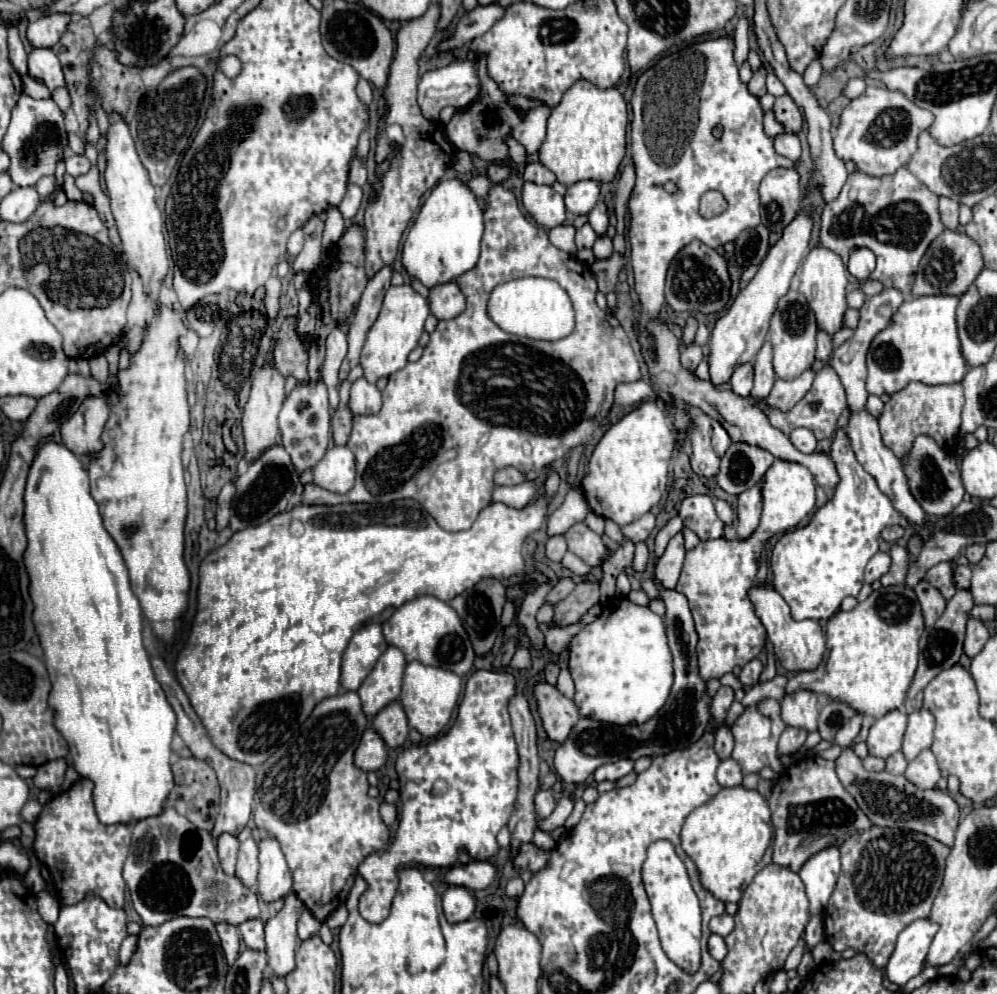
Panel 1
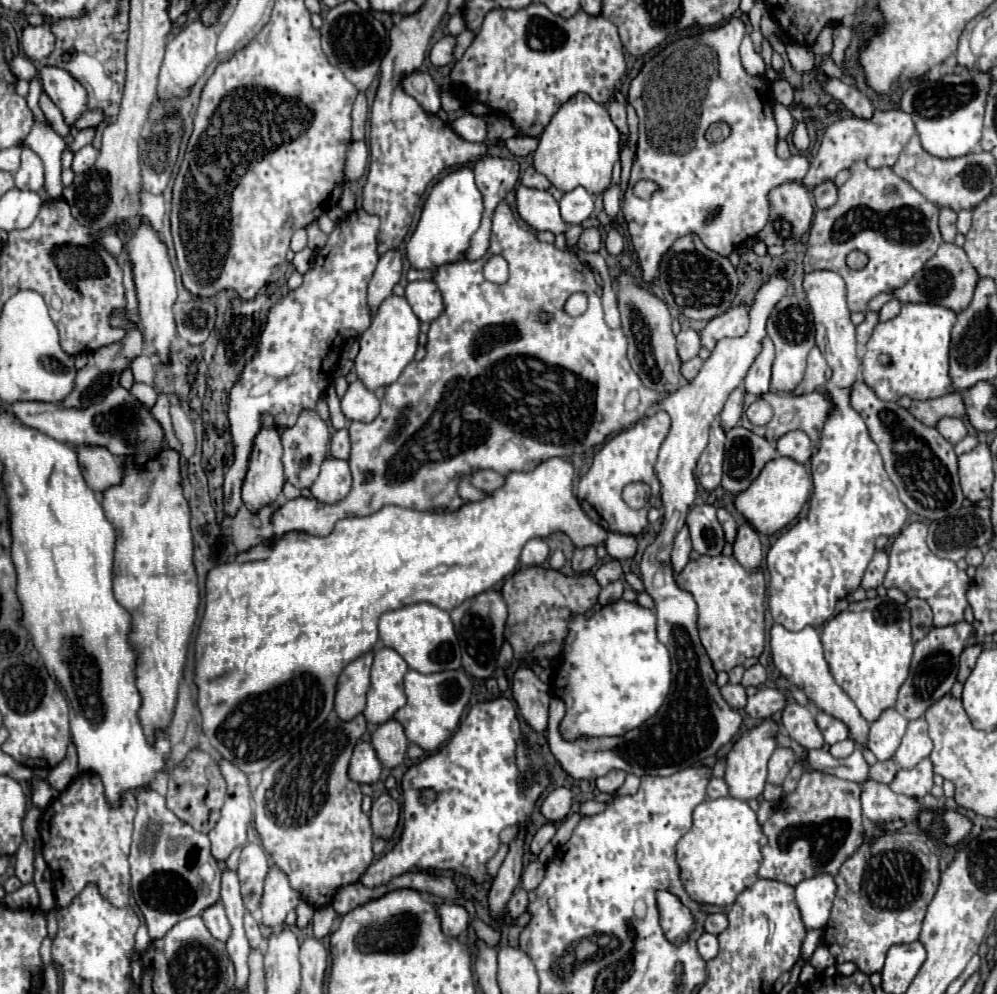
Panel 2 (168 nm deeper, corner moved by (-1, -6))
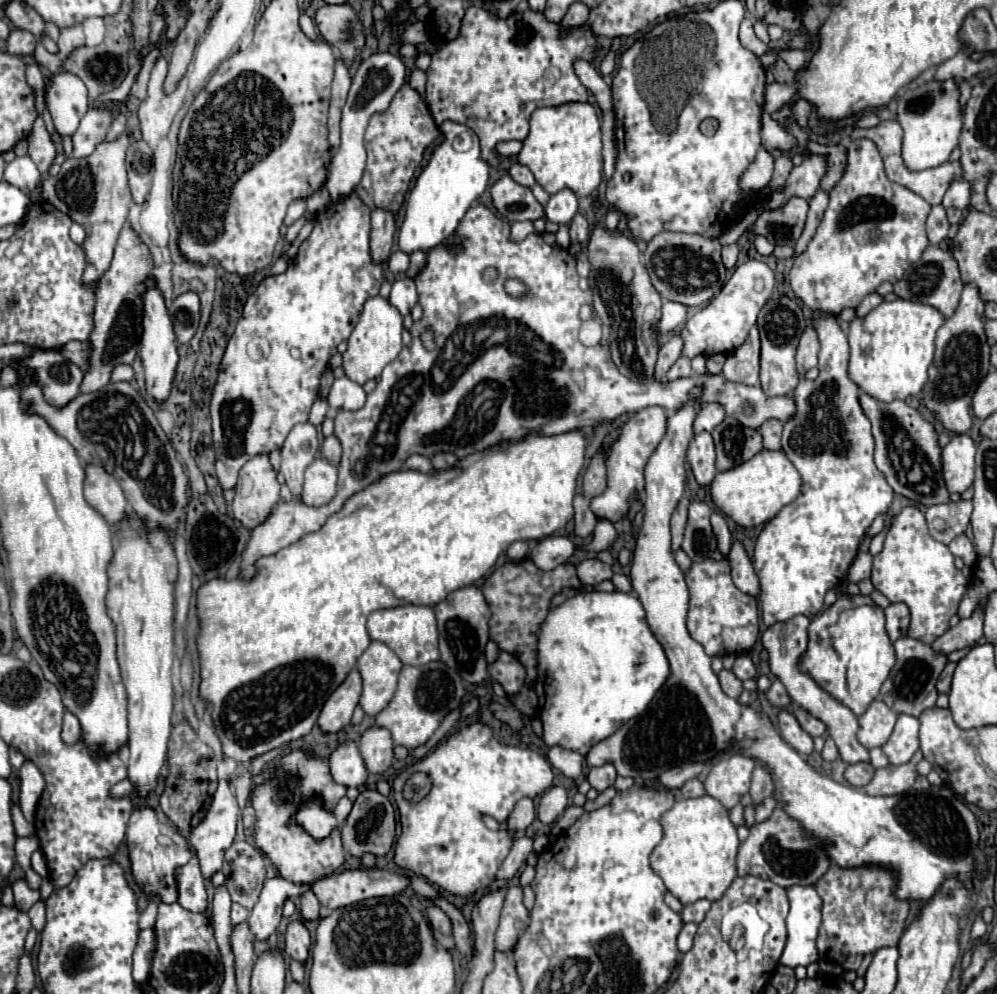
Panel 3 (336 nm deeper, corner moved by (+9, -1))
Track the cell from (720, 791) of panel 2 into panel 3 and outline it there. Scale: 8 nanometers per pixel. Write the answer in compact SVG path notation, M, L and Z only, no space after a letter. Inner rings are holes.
M690 779L686 781L682 787L680 787L680 795L682 797L702 797L706 791L704 791L704 785L698 781L698 779Z

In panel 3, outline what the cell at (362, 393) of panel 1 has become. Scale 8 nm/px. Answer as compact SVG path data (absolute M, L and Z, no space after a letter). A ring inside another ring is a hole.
M340 377L332 383L332 389L326 399L328 399L330 413L336 413L340 409L354 411L366 403L366 393L364 393L362 385L350 381L348 377Z

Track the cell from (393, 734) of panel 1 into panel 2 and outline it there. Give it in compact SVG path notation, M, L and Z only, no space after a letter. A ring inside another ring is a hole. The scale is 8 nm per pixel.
M388 720L376 728L372 734L372 746L376 754L380 754L380 762L386 768L396 768L406 758L408 738L404 734L404 728L398 720Z

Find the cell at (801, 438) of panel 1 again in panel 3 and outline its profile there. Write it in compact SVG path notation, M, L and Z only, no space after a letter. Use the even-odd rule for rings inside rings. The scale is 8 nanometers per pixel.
M778 419L764 421L760 425L760 435L764 437L764 447L766 449L780 449L780 435L782 435L782 423Z

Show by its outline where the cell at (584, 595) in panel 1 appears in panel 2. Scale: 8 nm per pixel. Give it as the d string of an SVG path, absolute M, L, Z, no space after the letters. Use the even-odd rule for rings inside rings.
M530 566L518 570L502 586L502 598L508 604L510 622L506 622L504 636L514 648L516 660L536 660L540 666L550 666L568 636L568 622L572 616L584 614L598 602L600 584L594 576L564 576L556 570Z

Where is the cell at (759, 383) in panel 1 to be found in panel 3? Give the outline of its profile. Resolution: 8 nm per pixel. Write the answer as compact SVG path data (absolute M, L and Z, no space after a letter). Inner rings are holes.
M752 327L744 345L740 345L734 353L728 355L722 375L728 381L736 381L742 385L758 385L760 383L758 357L760 357L760 339L758 339L758 329Z

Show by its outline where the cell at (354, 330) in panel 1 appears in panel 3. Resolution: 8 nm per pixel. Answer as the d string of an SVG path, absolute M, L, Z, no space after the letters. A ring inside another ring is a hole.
M372 209L372 231L370 231L370 251L376 263L384 263L390 255L394 241L396 221L390 211Z

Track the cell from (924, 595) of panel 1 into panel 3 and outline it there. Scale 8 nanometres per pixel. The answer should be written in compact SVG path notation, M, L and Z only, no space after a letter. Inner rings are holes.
M894 603L884 609L884 615L886 615L886 633L888 633L890 641L894 643L898 637L906 635L906 629L910 623L910 613L908 613L906 605Z

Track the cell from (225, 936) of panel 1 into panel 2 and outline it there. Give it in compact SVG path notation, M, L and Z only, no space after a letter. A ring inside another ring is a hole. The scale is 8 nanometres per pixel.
M222 904L212 906L212 910L204 910L202 918L204 918L204 922L206 922L210 934L212 934L216 940L224 940L224 942L226 942L226 940L230 938L232 926L230 926L230 922L228 922L228 918L226 918L226 912L224 912L224 906L222 906Z

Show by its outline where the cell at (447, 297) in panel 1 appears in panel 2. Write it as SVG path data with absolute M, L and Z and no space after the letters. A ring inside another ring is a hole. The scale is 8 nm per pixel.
M416 280L406 286L406 300L422 322L434 322L444 312L444 300L432 280Z

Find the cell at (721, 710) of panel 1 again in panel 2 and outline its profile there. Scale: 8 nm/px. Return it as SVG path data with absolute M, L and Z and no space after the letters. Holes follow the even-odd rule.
M726 684L720 692L722 692L722 698L728 702L730 708L742 710L746 706L746 690L744 690L744 686L740 686L740 684L736 684L736 686Z

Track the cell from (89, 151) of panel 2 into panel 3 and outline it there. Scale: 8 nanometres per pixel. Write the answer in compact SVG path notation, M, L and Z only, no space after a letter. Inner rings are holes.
M92 107L88 113L82 117L80 127L72 135L74 139L74 157L88 157L94 153L96 145L102 143L110 131L114 117L110 107Z

